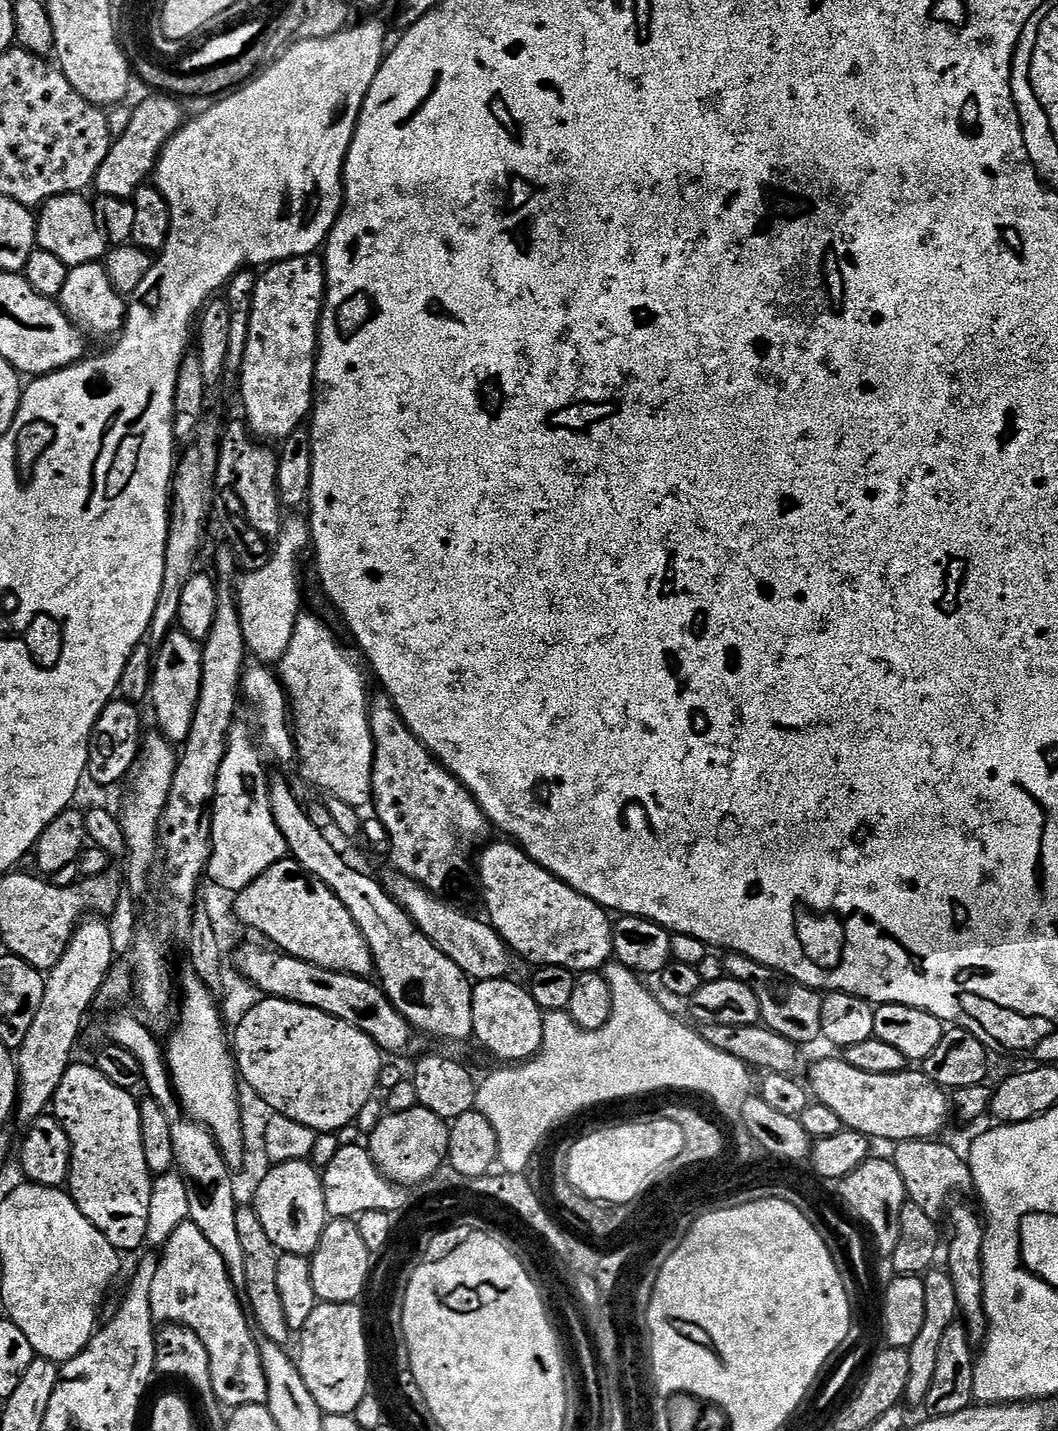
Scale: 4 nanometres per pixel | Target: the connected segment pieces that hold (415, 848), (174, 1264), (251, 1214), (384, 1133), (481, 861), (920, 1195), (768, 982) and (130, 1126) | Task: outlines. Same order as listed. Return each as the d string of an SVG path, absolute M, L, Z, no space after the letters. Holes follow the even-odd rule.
M386 694L379 695L371 697L368 713L373 736L371 803L376 806L375 819L380 820L388 831L391 867L416 880L436 897L464 896L474 888L474 853L489 839L488 816L480 809L480 803L468 792L468 787L461 784L460 779L452 775L408 729L406 722L392 705L391 698Z
M190 1222L180 1224L162 1246L160 1274L152 1287L152 1319L184 1324L202 1338L202 1346L206 1346L206 1354L210 1354L214 1394L221 1404L228 1400L267 1404L266 1370L262 1370L258 1336L242 1303L241 1293L232 1285L222 1254L218 1254L218 1250L210 1246L206 1234Z
M237 1207L236 1217L238 1239L242 1241L242 1254L246 1254L246 1286L248 1287L246 1302L250 1307L251 1317L263 1339L275 1344L287 1345L288 1339L293 1339L294 1333L286 1322L286 1310L282 1310L282 1294L278 1294L278 1262L281 1253L277 1252L274 1242L270 1242L255 1207Z
M419 1106L405 1112L388 1112L367 1137L366 1147L386 1179L405 1186L424 1186L440 1167L445 1167L448 1129L449 1125L438 1114Z
M501 840L483 847L478 856L478 888L484 891L488 920L509 949L535 967L562 966L577 974L601 971L613 959L613 921L607 909L557 879L530 859L515 843Z
M939 1139L906 1140L895 1145L896 1156L894 1163L898 1174L902 1174L902 1186L906 1190L908 1200L913 1204L922 1206L926 1214L933 1218L939 1217L939 1212L949 1207L955 1192L963 1188L971 1189L972 1172L968 1168L967 1159L960 1156L948 1144L939 1144ZM949 1199L949 1200L948 1200Z
M728 954L724 956L724 971L729 977L754 990L760 1007L760 1019L763 1027L771 1032L782 1034L782 1038L797 1046L812 1044L821 1039L822 1002L824 996L817 989L807 988L802 982L790 978L772 968L762 966L745 956Z
M73 1062L66 1070L66 1078L62 1078L62 1086L58 1086L54 1101L54 1115L67 1130L72 1143L72 1170L68 1173L67 1183L72 1200L89 1222L124 1254L145 1247L154 1179L146 1166L146 1150L142 1150L140 1106L137 1097L132 1096L135 1095L129 1089L114 1086L114 1082L91 1063Z

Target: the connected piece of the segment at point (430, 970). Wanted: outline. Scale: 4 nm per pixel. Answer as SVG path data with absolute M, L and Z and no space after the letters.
M273 773L269 777L271 809L278 828L282 830L286 838L289 855L296 860L308 873L314 874L320 881L327 884L336 897L348 910L355 924L362 930L363 936L370 946L373 965L388 1000L399 1010L417 1031L424 1031L442 1040L454 1040L460 1042L473 1037L473 983L471 979L458 968L446 954L442 953L427 936L413 923L411 917L399 905L399 903L387 893L381 883L366 874L362 874L350 866L338 852L337 848L325 837L323 829L320 829L308 817L305 807L299 804L297 795L288 784L289 779Z

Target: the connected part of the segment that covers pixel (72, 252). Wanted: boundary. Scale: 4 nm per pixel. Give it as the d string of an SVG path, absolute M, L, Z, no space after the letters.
M71 192L65 196L55 196L39 209L36 221L36 242L41 252L62 258L68 268L103 261L110 251L107 230L97 205L87 200L87 195Z

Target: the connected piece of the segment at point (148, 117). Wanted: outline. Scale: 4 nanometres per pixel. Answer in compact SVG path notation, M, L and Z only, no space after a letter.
M152 94L132 112L124 133L117 135L112 142L112 149L106 154L106 162L98 166L94 188L101 192L101 197L131 201L136 192L145 183L144 180L156 171L156 162L169 140L180 131L186 115L180 109L181 101L168 94Z

